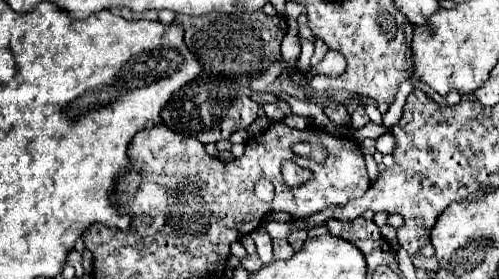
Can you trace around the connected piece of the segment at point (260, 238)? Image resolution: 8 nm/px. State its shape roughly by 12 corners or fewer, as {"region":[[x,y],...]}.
{"region":[[264,229],[250,233],[262,263],[270,263],[272,237]]}

